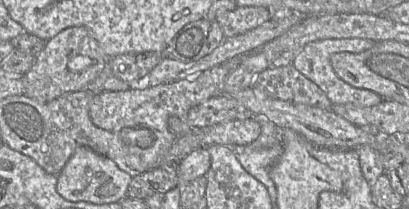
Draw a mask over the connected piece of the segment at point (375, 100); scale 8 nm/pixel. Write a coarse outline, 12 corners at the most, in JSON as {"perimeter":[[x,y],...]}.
{"perimeter":[[362,38],[308,43],[292,62],[332,104],[371,107],[383,99],[351,86],[330,57],[360,53],[375,44]]}

